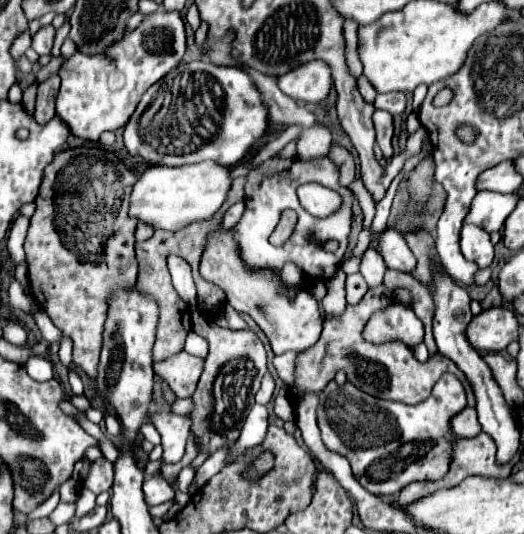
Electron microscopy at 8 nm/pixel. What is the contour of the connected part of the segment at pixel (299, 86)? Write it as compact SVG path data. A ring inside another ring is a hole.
M322 60L302 64L278 80L278 88L294 100L322 102L332 90L332 70Z

